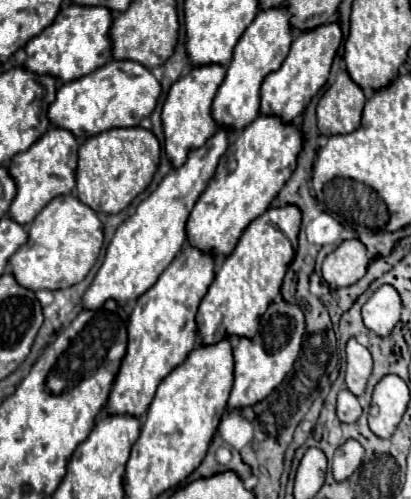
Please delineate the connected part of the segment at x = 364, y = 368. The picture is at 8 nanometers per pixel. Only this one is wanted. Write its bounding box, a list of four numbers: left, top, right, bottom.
[345,338,373,396]

